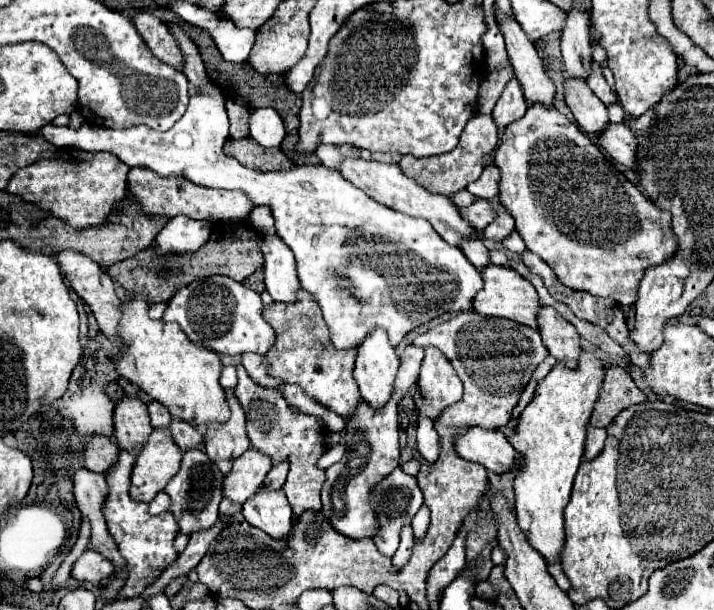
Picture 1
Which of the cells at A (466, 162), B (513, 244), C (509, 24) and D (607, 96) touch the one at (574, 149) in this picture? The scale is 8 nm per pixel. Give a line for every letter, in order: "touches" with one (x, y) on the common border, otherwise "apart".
A: touches (496, 147)
B: touches (522, 239)
C: touches (541, 105)
D: apart

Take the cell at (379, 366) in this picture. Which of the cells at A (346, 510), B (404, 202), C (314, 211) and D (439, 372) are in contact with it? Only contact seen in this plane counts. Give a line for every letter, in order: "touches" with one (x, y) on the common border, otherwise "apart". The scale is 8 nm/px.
A: touches (392, 393)
B: apart
C: touches (381, 329)
D: apart

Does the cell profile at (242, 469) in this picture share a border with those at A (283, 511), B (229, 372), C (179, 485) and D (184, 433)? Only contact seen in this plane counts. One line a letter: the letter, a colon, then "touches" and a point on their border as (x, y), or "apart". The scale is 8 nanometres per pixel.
A: touches (252, 495)
B: apart
C: touches (222, 487)
D: apart

